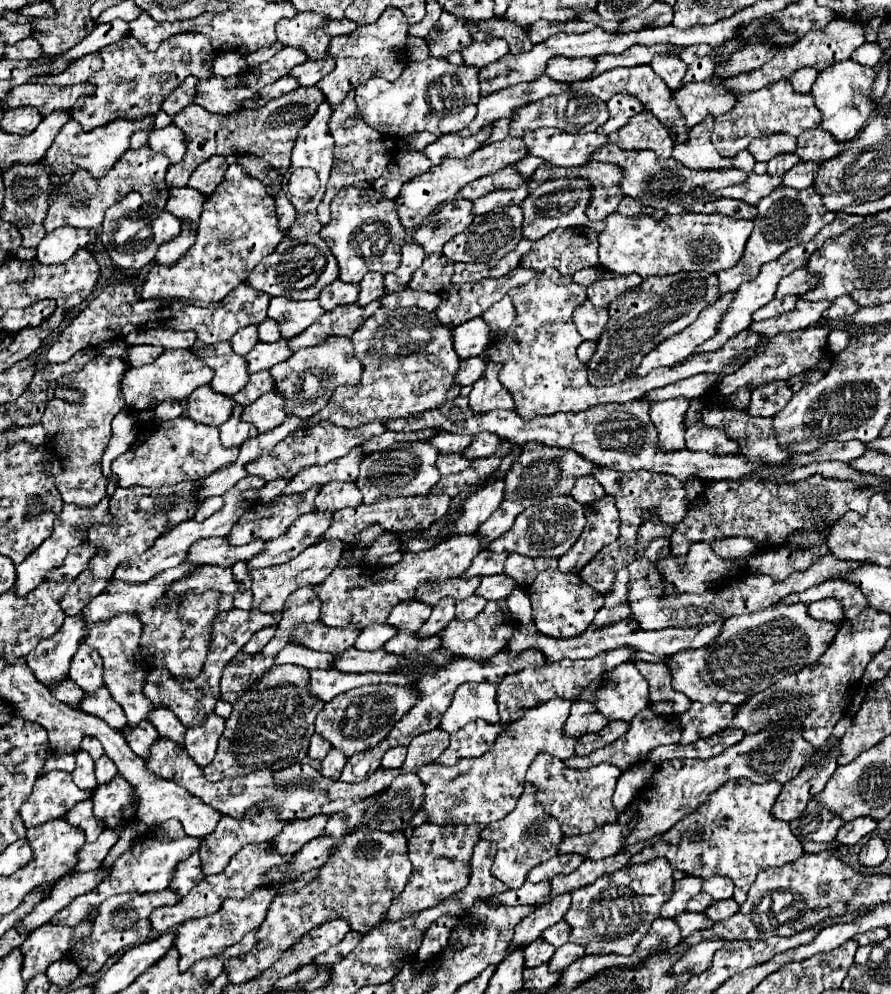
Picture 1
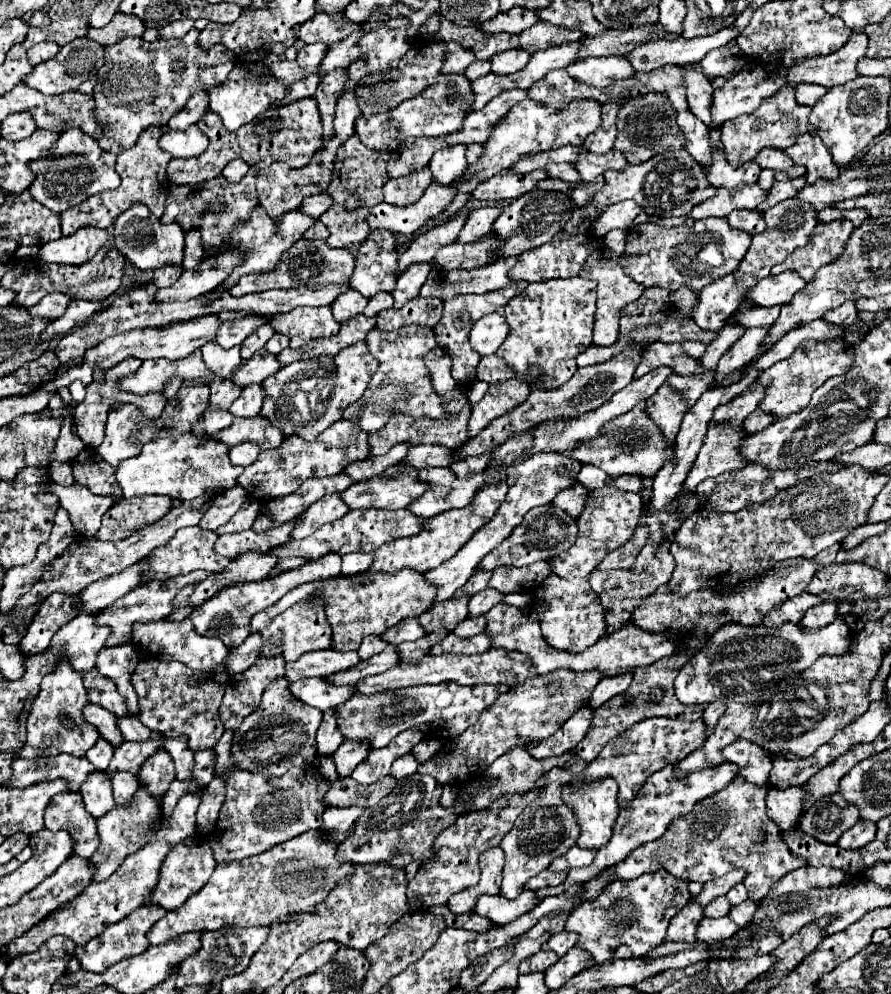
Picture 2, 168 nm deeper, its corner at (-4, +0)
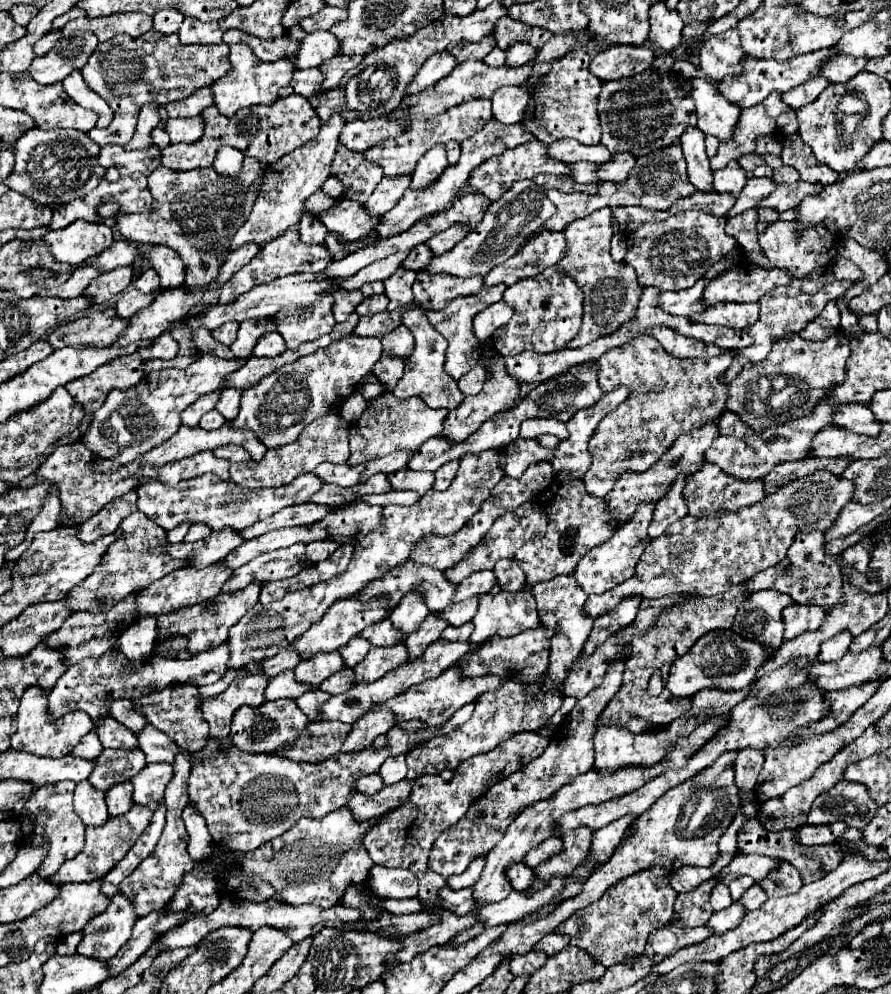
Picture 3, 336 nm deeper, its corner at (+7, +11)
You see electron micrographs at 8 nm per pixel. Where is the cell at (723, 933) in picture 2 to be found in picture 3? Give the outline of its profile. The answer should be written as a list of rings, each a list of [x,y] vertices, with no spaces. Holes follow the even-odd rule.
[[[732,903],[730,907],[722,909],[722,911],[716,911],[708,921],[706,921],[706,927],[710,927],[714,933],[726,933],[730,929],[734,929],[734,925],[738,925],[738,921],[742,921],[744,917],[744,909],[736,903]]]

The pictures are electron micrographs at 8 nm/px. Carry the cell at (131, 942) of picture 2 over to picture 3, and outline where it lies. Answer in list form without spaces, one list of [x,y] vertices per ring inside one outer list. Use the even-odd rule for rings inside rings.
[[[122,893],[112,897],[110,909],[90,919],[82,929],[82,941],[78,945],[78,953],[96,959],[114,957],[120,947],[130,939],[130,931],[136,923],[136,909]]]

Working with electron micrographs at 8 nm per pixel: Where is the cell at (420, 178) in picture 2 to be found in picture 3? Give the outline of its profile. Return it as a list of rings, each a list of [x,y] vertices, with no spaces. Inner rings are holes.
[[[410,175],[384,177],[364,205],[366,205],[366,209],[372,209],[372,213],[376,213],[376,215],[384,215],[400,201],[402,193],[408,187],[410,187]]]

